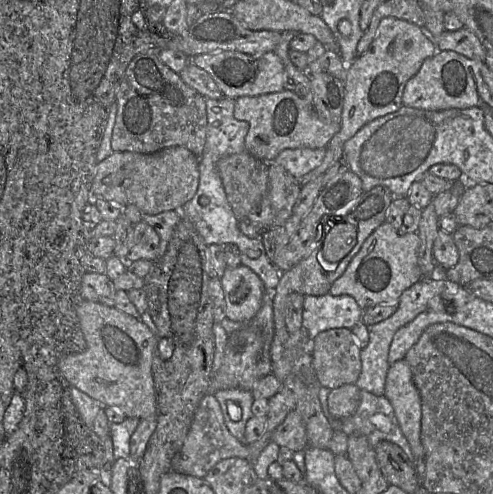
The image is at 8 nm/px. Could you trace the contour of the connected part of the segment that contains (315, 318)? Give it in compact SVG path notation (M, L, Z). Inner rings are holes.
M350 295L305 296L303 302L302 327L310 339L329 329L351 329L362 322L363 310Z

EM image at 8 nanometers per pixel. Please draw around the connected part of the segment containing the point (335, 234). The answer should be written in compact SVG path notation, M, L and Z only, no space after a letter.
M348 223L338 224L324 238L323 258L330 263L339 263L351 252L356 242L356 228Z

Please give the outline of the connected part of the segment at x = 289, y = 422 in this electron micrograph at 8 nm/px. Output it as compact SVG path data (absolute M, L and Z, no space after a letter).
M297 410L288 413L272 434L271 441L277 443L281 449L292 452L304 451L308 447L305 425Z

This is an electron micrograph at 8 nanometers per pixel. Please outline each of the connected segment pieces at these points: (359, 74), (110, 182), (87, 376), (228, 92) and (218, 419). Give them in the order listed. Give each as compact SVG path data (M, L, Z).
M395 17L383 18L369 49L348 65L344 80L341 128L326 147L321 165L305 175L300 180L301 185L323 176L337 161L341 160L345 142L364 125L376 118L398 111L403 106L402 96L407 81L416 75L424 60L437 51L439 50L435 42L424 29Z
M170 147L153 154L140 154L135 152L113 152L110 156L108 156L106 159L100 162L96 167L96 174L91 187L91 198L92 198L91 203L93 203L93 199L95 198L103 198L104 200L116 204L121 208L132 204L136 206L143 214L148 215L156 215L161 212L171 210L180 211L182 206L185 205L188 201L190 201L195 195L198 188L198 183L199 183L198 157L185 147Z
M82 300L77 306L77 315L86 340L86 349L81 353L60 357L58 369L70 386L90 396L103 407L114 407L127 418L145 419L156 416L156 396L152 379L152 353L155 336L140 320L115 307Z
M219 51L200 54L192 62L206 71L225 97L236 100L244 96L260 96L283 91L284 67L274 52L248 55L236 51Z
M206 393L198 404L180 451L173 458L173 469L177 473L204 478L221 460L231 457L248 459L248 456L248 444L240 442L229 432L219 402L214 394Z

